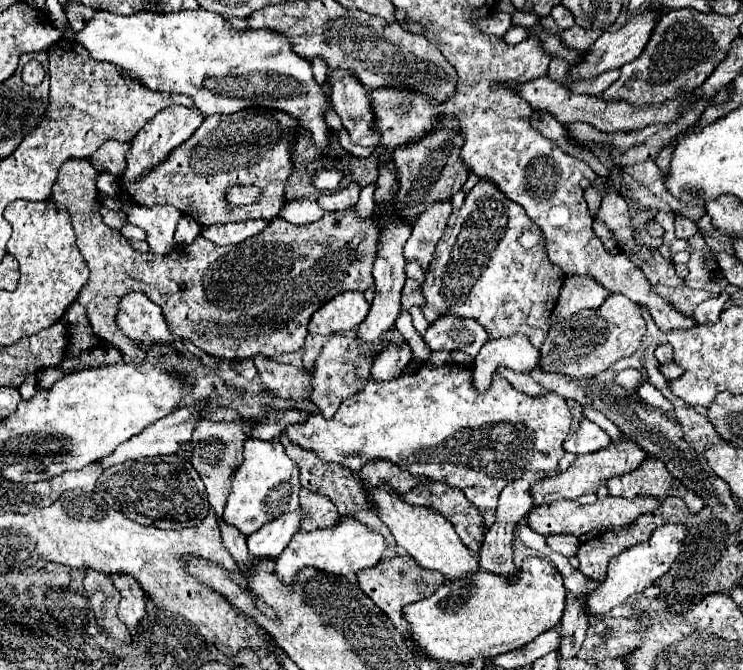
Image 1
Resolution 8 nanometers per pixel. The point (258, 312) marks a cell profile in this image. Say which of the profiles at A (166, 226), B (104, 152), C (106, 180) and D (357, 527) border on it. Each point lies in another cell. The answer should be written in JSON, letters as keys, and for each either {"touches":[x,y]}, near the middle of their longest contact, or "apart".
{"A":{"touches":[163,253]},"B":{"touches":[92,166]},"C":{"touches":[97,187]},"D":"apart"}

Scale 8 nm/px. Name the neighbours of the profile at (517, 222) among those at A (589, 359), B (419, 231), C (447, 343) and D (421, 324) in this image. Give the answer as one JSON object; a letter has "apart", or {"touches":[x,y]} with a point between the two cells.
{"A":{"touches":[546,337]},"B":{"touches":[437,243]},"C":{"touches":[464,318]},"D":{"touches":[425,317]}}

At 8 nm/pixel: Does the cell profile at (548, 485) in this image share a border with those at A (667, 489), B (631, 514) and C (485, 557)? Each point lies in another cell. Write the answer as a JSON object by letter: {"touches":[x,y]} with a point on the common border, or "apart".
{"A":{"touches":[628,472]},"B":{"touches":[554,500]},"C":{"touches":[531,487]}}

